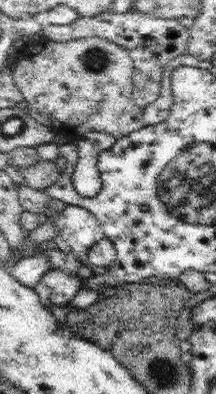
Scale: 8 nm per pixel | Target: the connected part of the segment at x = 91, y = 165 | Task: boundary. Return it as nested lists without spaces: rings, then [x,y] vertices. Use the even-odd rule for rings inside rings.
[[[91,131],[80,138],[75,138],[78,162],[72,175],[72,184],[79,195],[95,197],[99,193],[102,179],[98,171],[98,157],[117,140],[113,135],[99,131]]]

